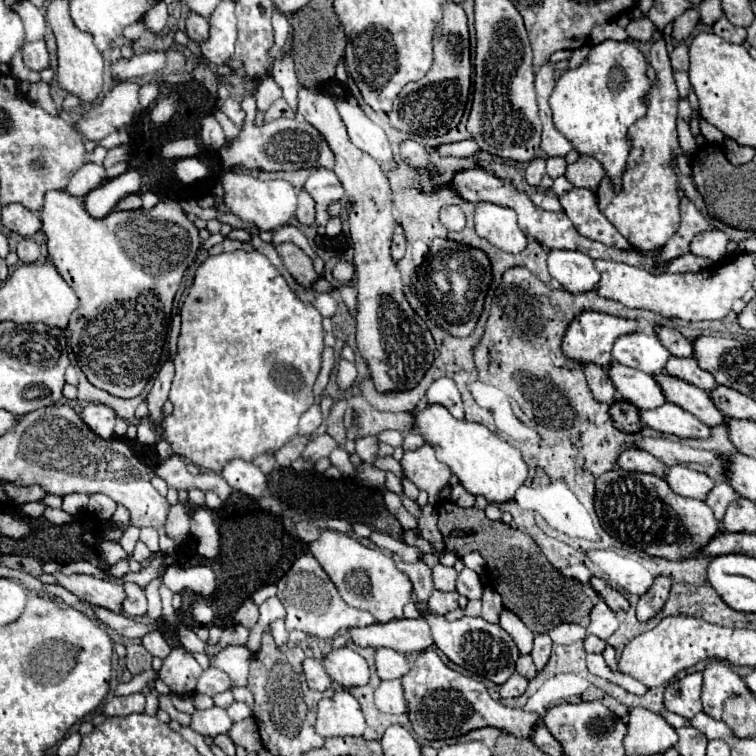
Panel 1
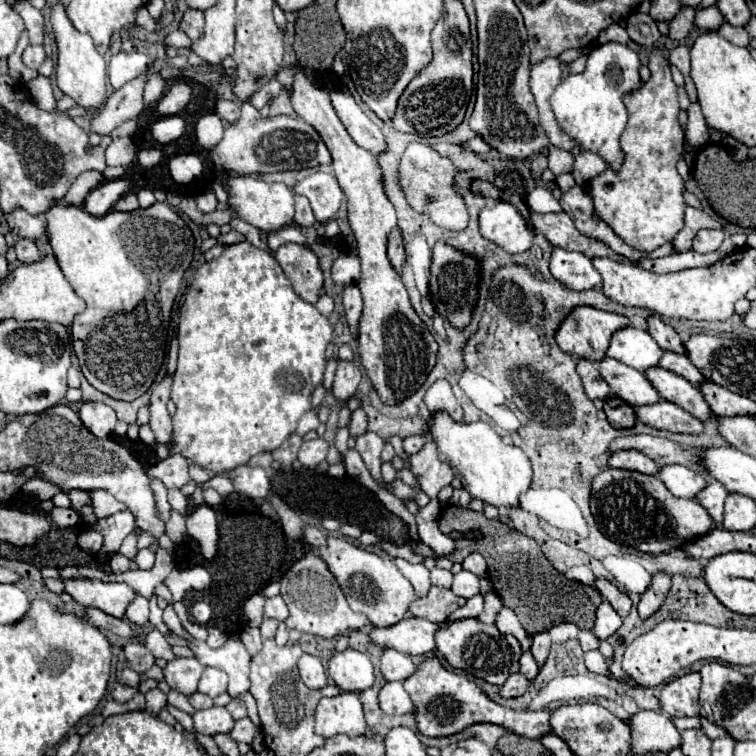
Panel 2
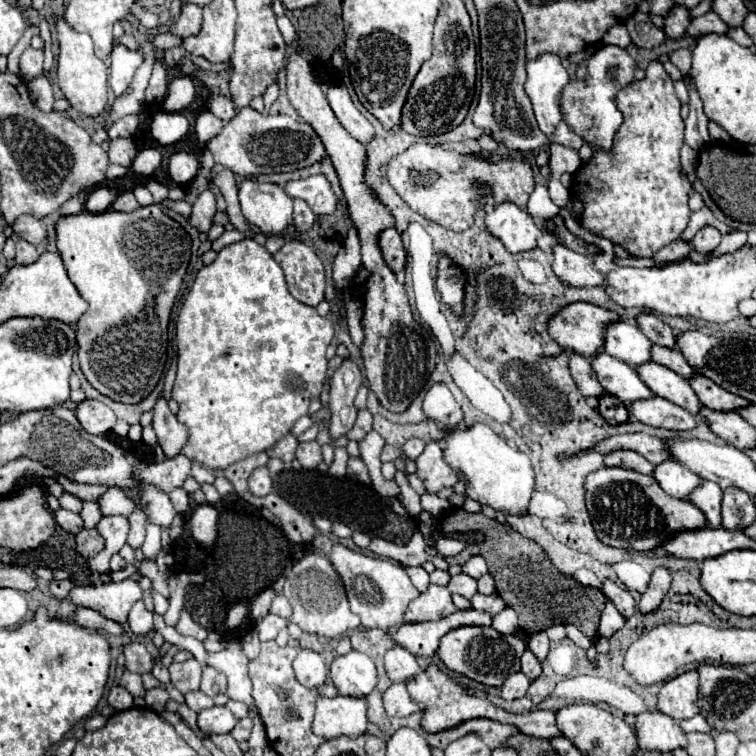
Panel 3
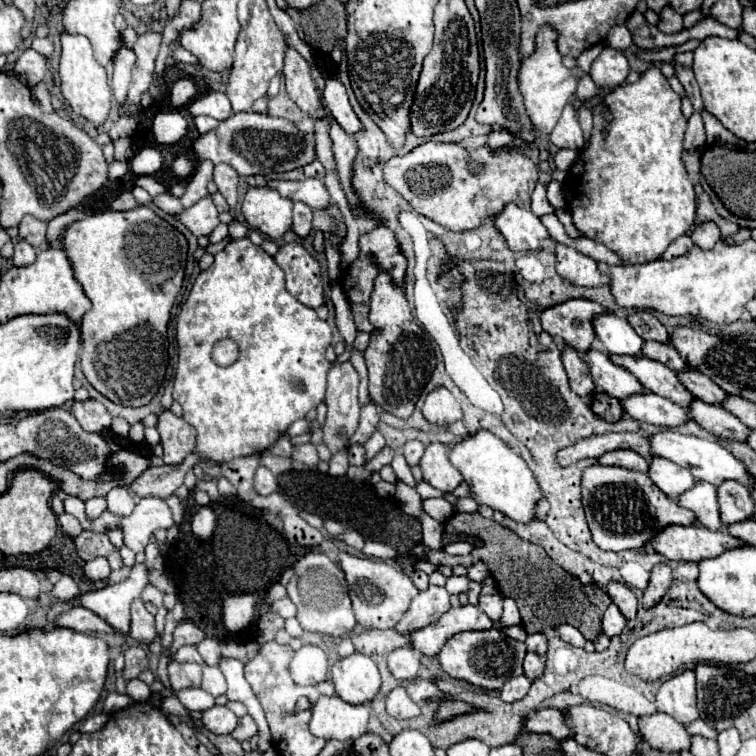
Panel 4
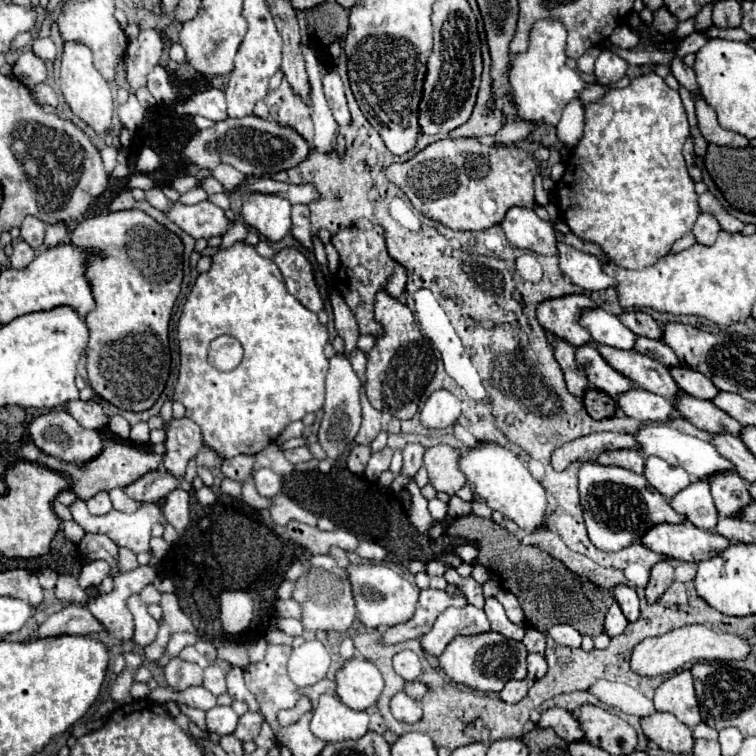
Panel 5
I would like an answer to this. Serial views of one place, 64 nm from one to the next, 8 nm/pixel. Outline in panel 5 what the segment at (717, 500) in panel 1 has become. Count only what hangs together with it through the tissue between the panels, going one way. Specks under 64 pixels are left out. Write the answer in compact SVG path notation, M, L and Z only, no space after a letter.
M704 480L692 482L688 488L680 490L676 496L672 496L668 502L680 516L684 516L696 528L712 530L716 526L718 510L714 506L710 488Z

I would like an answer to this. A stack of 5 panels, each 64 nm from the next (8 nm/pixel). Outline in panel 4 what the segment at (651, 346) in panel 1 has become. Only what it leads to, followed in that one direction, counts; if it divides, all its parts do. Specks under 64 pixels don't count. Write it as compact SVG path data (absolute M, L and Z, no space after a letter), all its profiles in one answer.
M598 314L592 320L596 338L604 344L610 354L630 354L638 356L642 348L642 338L634 332L634 328L616 314Z

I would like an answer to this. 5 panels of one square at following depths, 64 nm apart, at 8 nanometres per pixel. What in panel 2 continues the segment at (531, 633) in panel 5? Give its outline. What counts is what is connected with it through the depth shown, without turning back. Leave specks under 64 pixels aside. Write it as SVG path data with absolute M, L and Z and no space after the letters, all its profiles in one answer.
M540 632L540 634L534 634L532 636L532 654L534 654L534 660L542 666L546 662L546 656L548 656L548 650L550 650L550 636L548 632Z

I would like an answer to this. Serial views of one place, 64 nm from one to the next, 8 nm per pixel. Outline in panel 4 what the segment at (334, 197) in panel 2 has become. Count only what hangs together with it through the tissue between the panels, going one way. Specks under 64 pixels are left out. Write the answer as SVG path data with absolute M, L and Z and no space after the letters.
M308 178L302 182L278 182L278 180L268 180L266 182L268 188L280 192L284 198L292 200L292 202L304 202L310 208L324 208L330 204L330 196L326 186L316 180L316 178Z

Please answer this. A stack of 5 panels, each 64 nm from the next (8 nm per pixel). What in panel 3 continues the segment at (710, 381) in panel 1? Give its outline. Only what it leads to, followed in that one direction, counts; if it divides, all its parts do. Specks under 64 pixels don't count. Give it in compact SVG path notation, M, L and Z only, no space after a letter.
M652 344L652 360L674 370L676 374L680 374L682 378L690 378L694 376L694 368L684 360L682 352L678 348L664 348L664 346L658 346L658 344Z

